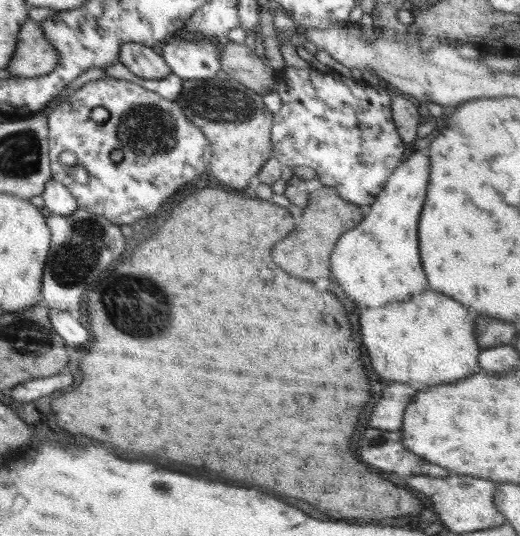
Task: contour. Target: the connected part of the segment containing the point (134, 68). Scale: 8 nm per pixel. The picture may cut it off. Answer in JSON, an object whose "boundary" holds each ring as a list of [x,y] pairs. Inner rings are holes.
{"boundary":[[[123,44],[118,60],[135,76],[144,79],[162,79],[172,73],[162,56],[143,44]]]}

